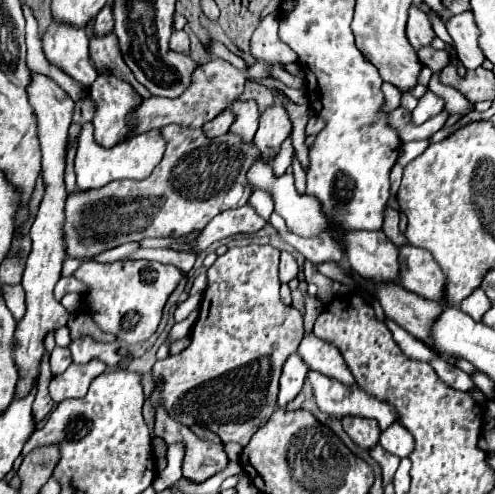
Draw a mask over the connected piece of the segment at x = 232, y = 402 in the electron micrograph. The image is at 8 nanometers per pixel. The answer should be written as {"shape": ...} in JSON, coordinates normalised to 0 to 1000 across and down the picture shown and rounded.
{"shape":[[[547,496],[463,502],[418,545],[418,561],[422,581],[402,621],[402,646],[386,670],[386,698],[362,719],[317,731],[309,743],[309,763],[329,763],[333,775],[325,787],[313,787],[305,820],[329,808],[333,828],[362,856],[378,864],[406,860],[442,877],[451,897],[475,893],[495,905],[560,824],[568,743],[604,702],[612,682],[612,638],[596,621],[580,621],[564,601],[564,504]]]}

